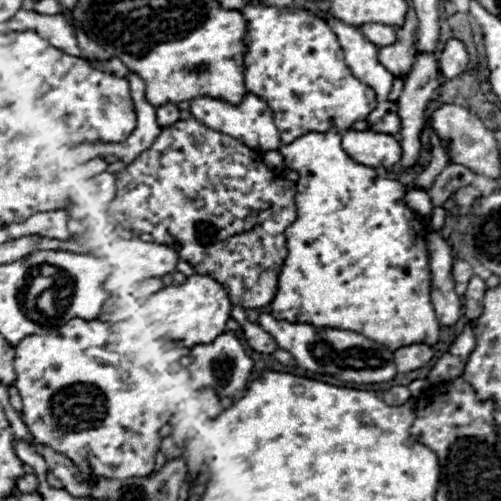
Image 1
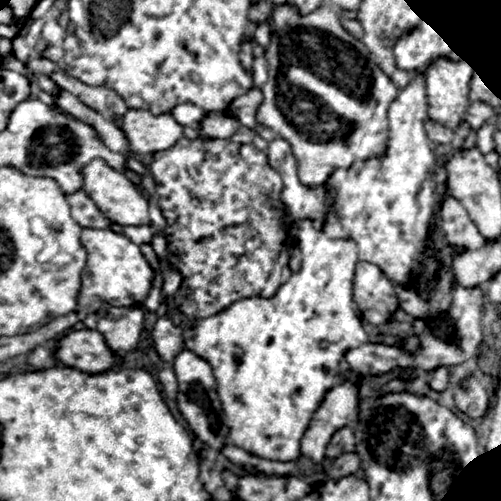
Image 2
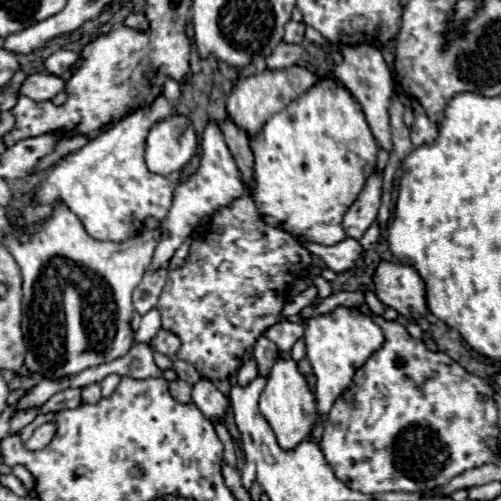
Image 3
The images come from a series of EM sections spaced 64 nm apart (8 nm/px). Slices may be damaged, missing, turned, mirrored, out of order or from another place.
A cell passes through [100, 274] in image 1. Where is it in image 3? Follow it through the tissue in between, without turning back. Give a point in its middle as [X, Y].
[299, 480]

